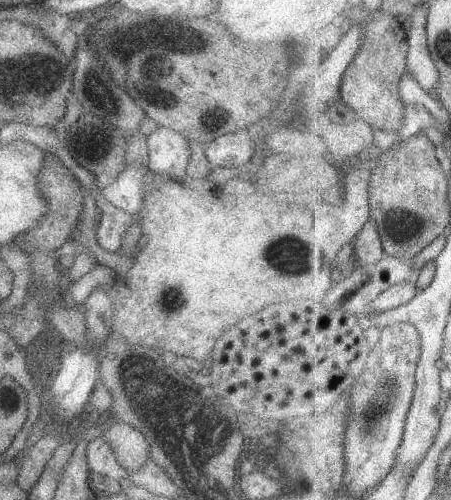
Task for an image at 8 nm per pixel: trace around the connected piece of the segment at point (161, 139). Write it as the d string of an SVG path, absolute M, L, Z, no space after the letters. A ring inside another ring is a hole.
M159 126L146 135L148 169L177 181L184 178L190 160L188 141L180 133L166 126Z

